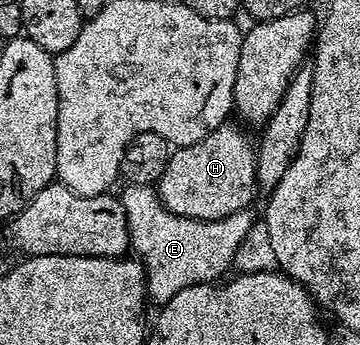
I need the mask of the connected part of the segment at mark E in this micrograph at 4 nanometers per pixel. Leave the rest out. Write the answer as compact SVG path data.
M127 183L124 188L119 196L127 215L130 248L134 254L139 253L138 258L145 266L146 296L159 307L180 290L218 280L234 264L239 244L259 219L258 212L251 207L213 221L175 216L167 211L154 186Z

